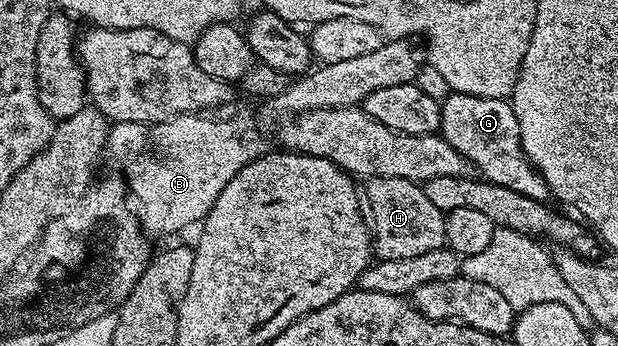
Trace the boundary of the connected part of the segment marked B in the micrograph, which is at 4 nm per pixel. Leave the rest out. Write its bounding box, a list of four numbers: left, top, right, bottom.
[107,113,266,235]

